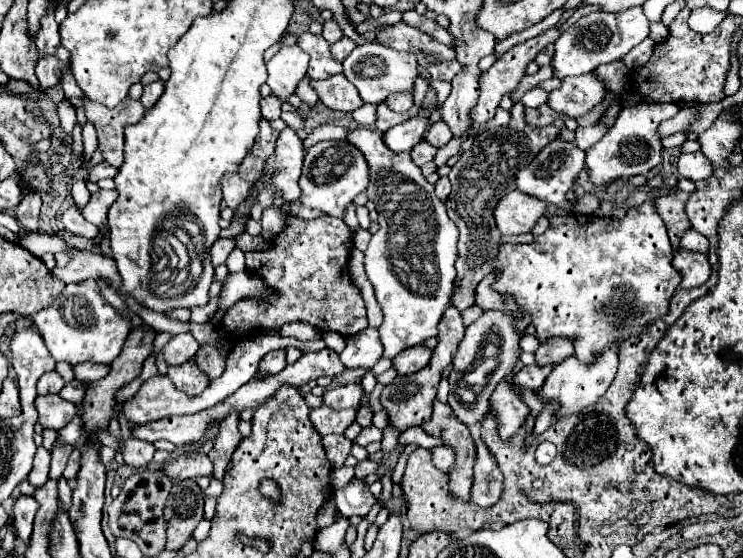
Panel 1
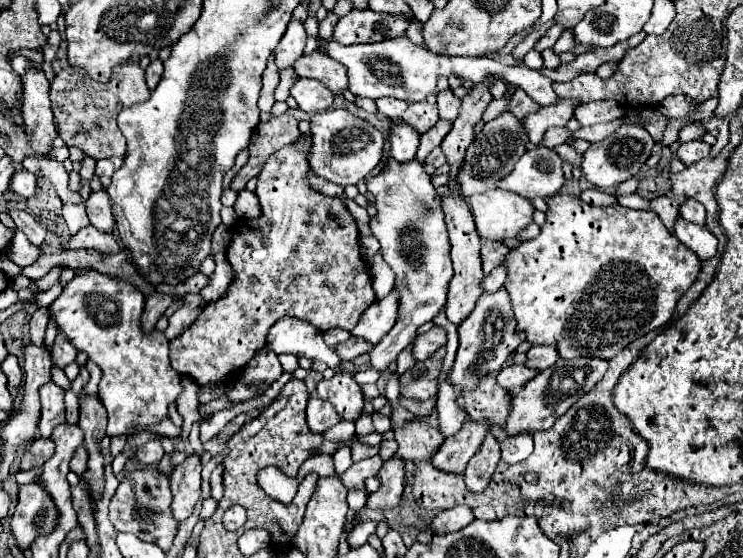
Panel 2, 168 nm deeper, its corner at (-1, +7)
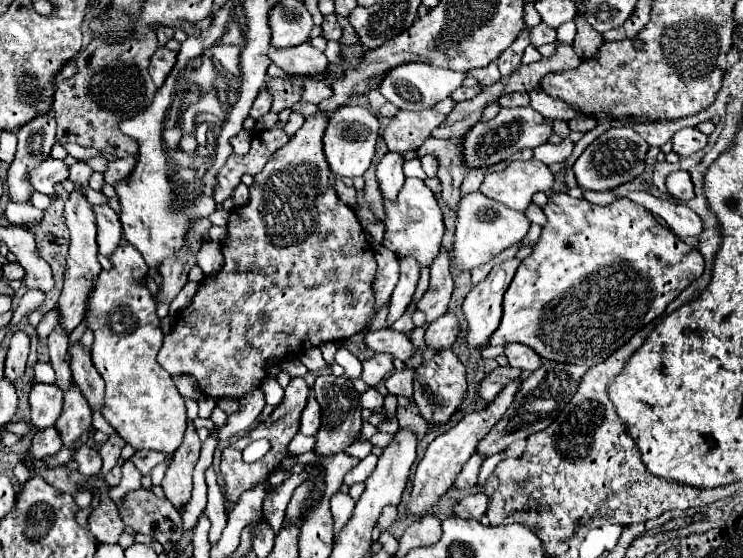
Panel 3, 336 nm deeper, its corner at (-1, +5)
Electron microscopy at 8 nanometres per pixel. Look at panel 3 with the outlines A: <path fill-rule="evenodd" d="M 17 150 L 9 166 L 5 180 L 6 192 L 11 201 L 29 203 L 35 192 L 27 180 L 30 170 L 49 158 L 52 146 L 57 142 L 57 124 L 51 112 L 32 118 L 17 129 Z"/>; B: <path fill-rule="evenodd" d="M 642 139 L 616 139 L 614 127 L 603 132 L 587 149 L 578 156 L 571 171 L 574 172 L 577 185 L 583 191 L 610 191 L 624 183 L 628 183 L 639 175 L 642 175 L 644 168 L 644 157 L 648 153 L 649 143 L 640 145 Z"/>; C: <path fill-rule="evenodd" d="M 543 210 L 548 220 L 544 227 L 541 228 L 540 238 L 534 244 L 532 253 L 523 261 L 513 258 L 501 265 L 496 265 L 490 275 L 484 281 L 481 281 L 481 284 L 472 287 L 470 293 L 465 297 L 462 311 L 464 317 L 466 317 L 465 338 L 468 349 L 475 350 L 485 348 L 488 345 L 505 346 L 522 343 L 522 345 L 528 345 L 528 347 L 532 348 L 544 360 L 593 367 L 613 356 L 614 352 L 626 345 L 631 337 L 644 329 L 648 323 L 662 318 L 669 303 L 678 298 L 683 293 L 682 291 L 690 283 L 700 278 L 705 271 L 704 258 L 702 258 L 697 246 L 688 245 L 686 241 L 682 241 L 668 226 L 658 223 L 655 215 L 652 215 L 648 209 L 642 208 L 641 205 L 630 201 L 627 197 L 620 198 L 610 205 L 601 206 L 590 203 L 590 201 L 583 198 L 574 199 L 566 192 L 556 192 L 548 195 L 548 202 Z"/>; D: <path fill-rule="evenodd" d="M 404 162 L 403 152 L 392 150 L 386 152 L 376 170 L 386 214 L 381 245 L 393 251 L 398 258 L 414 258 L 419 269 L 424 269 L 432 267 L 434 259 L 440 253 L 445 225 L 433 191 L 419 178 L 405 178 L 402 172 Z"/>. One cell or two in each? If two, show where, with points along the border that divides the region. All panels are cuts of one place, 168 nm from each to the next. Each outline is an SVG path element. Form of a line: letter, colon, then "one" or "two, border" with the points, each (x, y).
A: one
B: one
C: two, border (521, 261), (502, 297), (501, 318), (489, 339), (491, 344)
D: two, border (405, 178), (403, 185), (394, 198), (383, 198)

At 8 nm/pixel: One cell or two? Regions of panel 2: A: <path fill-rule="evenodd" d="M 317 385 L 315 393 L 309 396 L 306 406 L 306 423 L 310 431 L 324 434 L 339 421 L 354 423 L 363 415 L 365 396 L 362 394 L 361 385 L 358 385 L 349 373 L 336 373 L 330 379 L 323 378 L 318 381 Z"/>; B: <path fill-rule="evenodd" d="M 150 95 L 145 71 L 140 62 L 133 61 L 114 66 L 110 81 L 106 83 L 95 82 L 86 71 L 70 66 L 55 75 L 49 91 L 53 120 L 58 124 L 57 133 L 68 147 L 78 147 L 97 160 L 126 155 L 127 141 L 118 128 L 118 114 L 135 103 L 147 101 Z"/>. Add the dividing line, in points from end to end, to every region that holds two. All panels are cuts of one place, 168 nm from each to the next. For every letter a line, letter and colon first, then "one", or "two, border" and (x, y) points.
A: two, border (315, 393), (330, 404), (341, 420)
B: one

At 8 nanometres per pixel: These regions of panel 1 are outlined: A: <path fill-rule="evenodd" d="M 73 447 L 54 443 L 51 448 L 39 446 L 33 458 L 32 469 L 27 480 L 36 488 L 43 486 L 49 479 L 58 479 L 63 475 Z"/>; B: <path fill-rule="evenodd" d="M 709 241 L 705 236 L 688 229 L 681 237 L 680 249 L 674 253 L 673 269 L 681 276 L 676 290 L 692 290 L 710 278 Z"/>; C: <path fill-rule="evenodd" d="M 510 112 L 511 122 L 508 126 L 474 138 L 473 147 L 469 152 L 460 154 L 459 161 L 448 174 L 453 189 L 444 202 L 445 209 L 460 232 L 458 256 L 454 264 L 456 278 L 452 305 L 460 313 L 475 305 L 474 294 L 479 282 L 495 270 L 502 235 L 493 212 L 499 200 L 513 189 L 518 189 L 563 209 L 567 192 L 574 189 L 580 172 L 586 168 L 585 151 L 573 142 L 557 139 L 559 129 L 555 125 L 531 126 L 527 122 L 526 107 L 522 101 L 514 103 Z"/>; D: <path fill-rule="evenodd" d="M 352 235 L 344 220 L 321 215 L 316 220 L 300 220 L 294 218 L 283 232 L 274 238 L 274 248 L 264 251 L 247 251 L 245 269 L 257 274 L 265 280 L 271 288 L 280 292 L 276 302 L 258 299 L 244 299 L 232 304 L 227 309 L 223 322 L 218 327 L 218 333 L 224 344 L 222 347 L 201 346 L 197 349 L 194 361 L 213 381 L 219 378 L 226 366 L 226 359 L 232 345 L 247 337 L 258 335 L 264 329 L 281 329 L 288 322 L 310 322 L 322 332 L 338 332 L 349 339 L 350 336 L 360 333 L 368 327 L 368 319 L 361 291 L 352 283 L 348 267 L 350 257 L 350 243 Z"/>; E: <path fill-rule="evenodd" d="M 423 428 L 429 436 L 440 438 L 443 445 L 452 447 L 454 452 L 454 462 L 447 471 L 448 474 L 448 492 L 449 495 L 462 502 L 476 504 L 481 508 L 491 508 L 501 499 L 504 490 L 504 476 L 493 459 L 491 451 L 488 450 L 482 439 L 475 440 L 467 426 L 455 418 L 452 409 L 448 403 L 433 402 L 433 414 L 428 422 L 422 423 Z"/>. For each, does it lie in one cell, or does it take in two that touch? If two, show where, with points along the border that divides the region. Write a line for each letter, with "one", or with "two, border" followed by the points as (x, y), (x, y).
A: two, border (50, 448), (47, 474), (50, 478)
B: two, border (680, 249), (695, 250), (707, 255)
C: two, border (556, 139), (547, 143), (515, 176), (516, 188)
D: one
E: two, border (476, 442), (474, 444), (476, 455), (473, 461), (473, 480), (469, 490), (470, 502)

